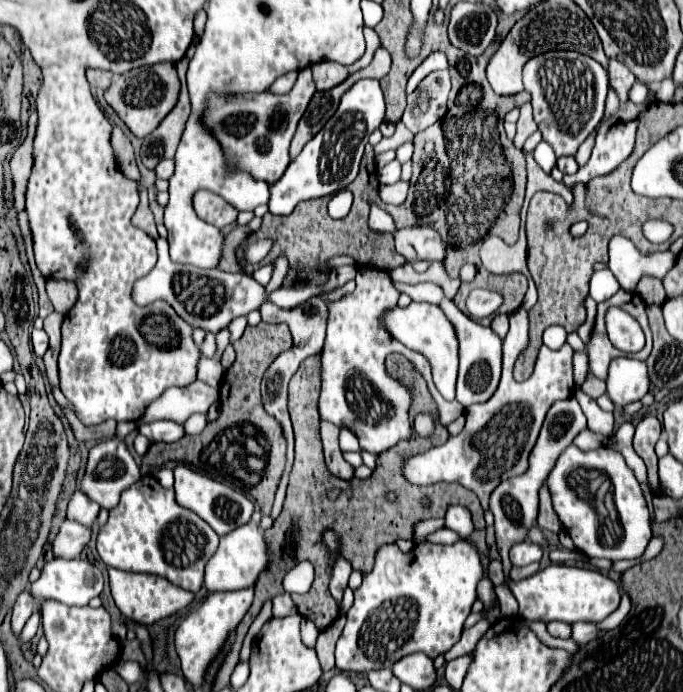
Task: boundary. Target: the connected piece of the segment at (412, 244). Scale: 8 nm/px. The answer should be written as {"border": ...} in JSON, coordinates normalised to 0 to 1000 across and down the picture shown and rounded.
{"border":[[[625,327],[581,332],[578,355],[581,355],[581,364],[593,370],[596,379],[605,379],[605,376],[637,379],[652,370],[646,341],[634,329],[625,329]]]}

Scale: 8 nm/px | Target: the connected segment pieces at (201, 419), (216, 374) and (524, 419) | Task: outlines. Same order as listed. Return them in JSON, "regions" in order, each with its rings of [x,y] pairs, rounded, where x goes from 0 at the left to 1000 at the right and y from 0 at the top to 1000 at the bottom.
{"regions":[[[[300,595],[300,598],[283,598],[283,601],[271,610],[274,627],[291,627],[300,616],[303,616],[303,595]]],[[[294,514],[291,526],[288,526],[288,546],[300,549],[303,555],[312,555],[315,561],[321,561],[324,546],[327,546],[327,529],[324,529],[324,523],[318,523],[315,517]]],[[[760,445],[745,457],[745,480],[736,488],[736,540],[725,569],[707,584],[690,584],[687,590],[681,590],[681,618],[669,630],[657,630],[652,642],[637,645],[628,653],[590,662],[587,682],[599,697],[613,702],[628,702],[640,697],[669,697],[693,708],[707,737],[716,737],[716,714],[722,711],[722,705],[734,694],[766,685],[772,679],[775,650],[786,636],[801,592],[810,581],[833,575],[842,564],[836,526],[839,506],[833,497],[824,497],[818,506],[807,506],[795,499],[789,504],[780,540],[769,552],[754,552],[751,526],[772,500],[775,462],[772,451]]]]}

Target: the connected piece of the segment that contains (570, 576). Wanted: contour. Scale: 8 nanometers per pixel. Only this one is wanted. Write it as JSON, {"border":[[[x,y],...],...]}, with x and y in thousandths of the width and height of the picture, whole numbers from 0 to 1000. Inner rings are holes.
{"border":[[[719,809],[716,835],[722,844],[745,847],[748,858],[760,870],[760,890],[775,893],[775,896],[792,896],[792,899],[824,896],[830,902],[839,902],[848,896],[880,899],[880,896],[886,896],[886,890],[892,890],[898,882],[903,882],[906,867],[909,867],[906,844],[865,821],[804,815],[801,821],[789,824],[786,829],[754,841],[736,829],[736,818],[731,809]]]}

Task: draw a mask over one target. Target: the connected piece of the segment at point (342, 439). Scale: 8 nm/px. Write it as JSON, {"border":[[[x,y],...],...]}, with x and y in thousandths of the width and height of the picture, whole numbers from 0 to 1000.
{"border":[[[499,618],[496,624],[496,642],[499,642],[499,650],[508,653],[508,650],[526,650],[526,639],[523,639],[523,630],[514,624],[514,621],[505,621]]]}

